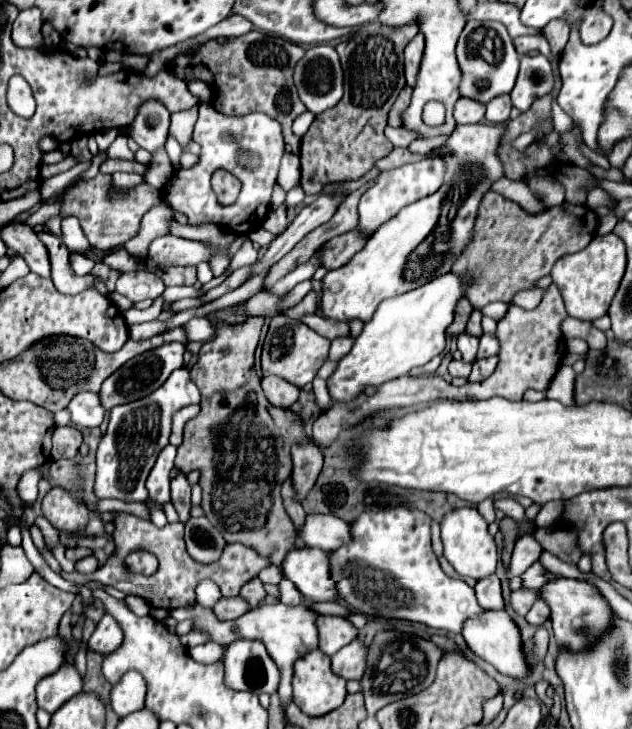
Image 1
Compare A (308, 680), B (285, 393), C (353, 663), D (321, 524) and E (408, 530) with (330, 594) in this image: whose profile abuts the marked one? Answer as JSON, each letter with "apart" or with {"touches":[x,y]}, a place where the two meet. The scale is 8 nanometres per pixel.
{"A":"apart","B":{"touches":[285,555]},"C":"apart","D":{"touches":[319,548]},"E":{"touches":[332,577]}}

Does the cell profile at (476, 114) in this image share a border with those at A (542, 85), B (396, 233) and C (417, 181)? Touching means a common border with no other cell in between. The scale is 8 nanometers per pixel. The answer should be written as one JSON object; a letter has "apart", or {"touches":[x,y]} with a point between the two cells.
{"A":"apart","B":{"touches":[470,123]},"C":"apart"}

